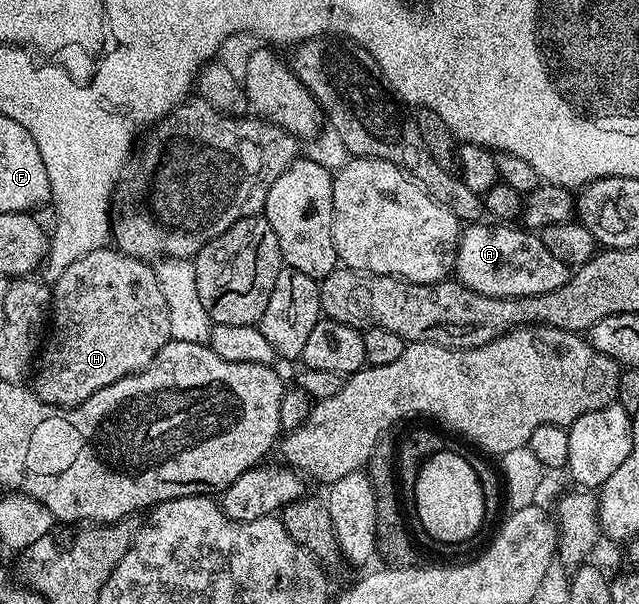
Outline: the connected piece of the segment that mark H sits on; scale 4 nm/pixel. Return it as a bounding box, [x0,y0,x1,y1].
[33,245,172,407]

